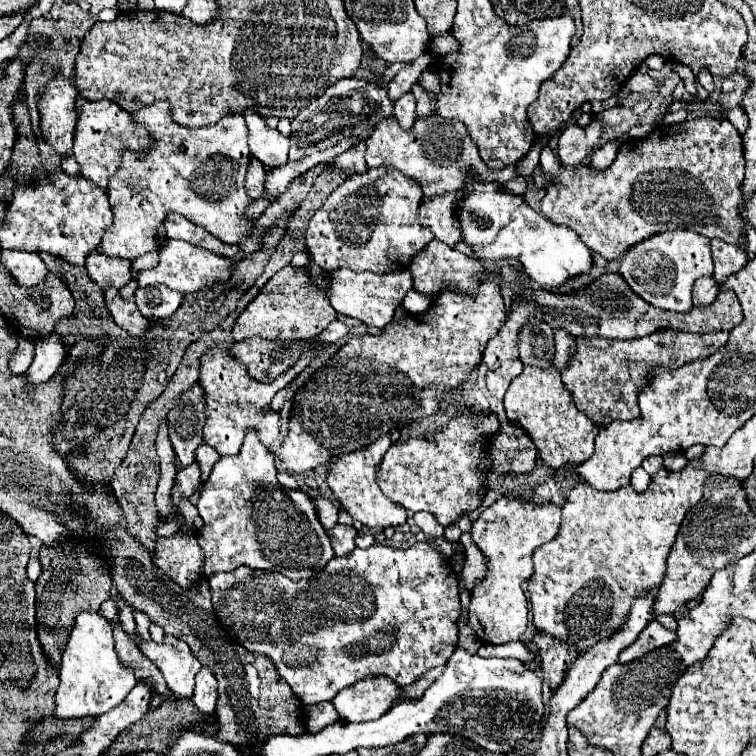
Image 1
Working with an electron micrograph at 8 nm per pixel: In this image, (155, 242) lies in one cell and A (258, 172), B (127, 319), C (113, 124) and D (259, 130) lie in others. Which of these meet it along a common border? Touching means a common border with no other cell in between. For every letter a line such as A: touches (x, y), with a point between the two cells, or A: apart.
A: touches (244, 182)
B: apart
C: touches (134, 150)
D: touches (247, 133)

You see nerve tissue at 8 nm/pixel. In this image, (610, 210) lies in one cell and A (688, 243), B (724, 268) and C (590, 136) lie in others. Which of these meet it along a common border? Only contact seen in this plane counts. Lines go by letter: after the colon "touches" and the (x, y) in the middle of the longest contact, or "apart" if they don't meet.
A: touches (670, 230)
B: touches (731, 244)
C: touches (568, 166)

